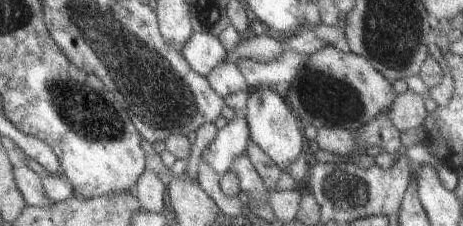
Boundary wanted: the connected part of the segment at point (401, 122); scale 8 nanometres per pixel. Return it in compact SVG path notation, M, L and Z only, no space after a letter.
M407 90L399 94L390 106L388 118L398 131L418 128L424 122L427 111L421 94Z

